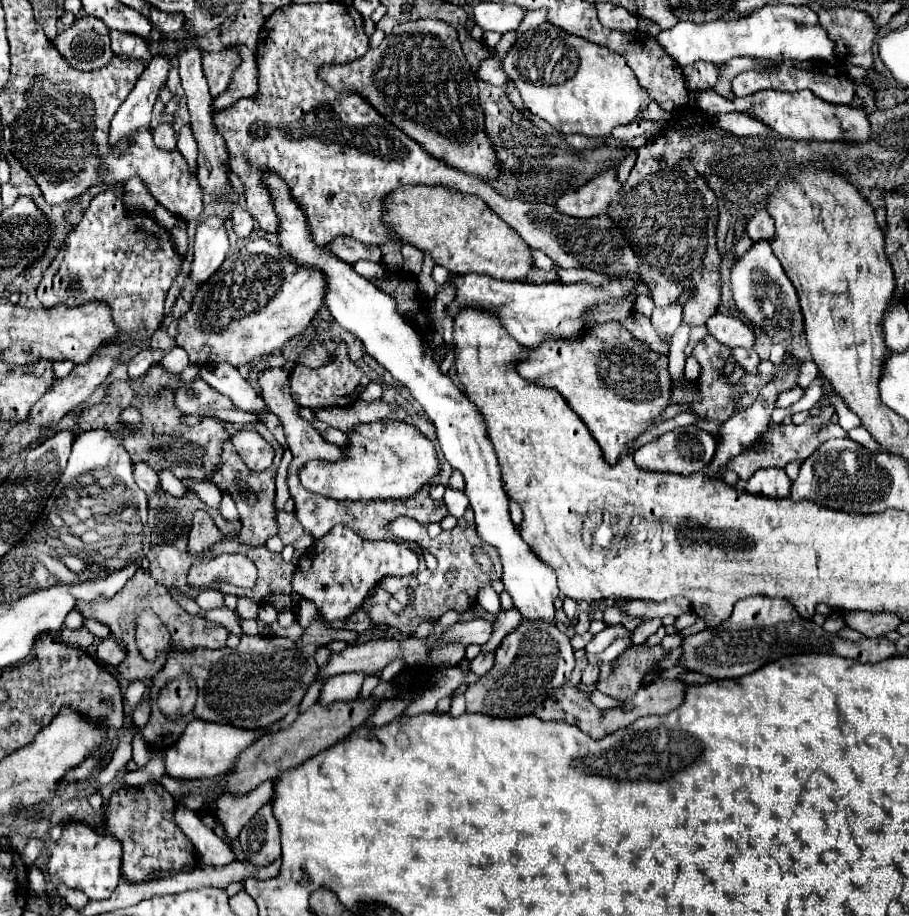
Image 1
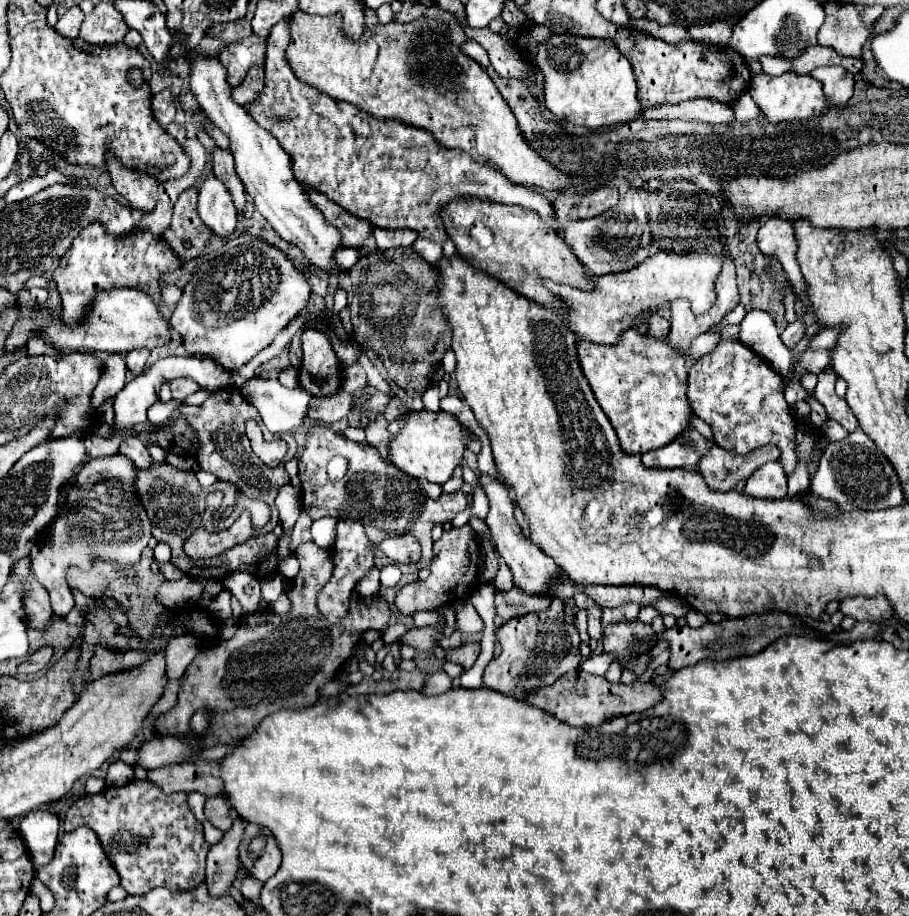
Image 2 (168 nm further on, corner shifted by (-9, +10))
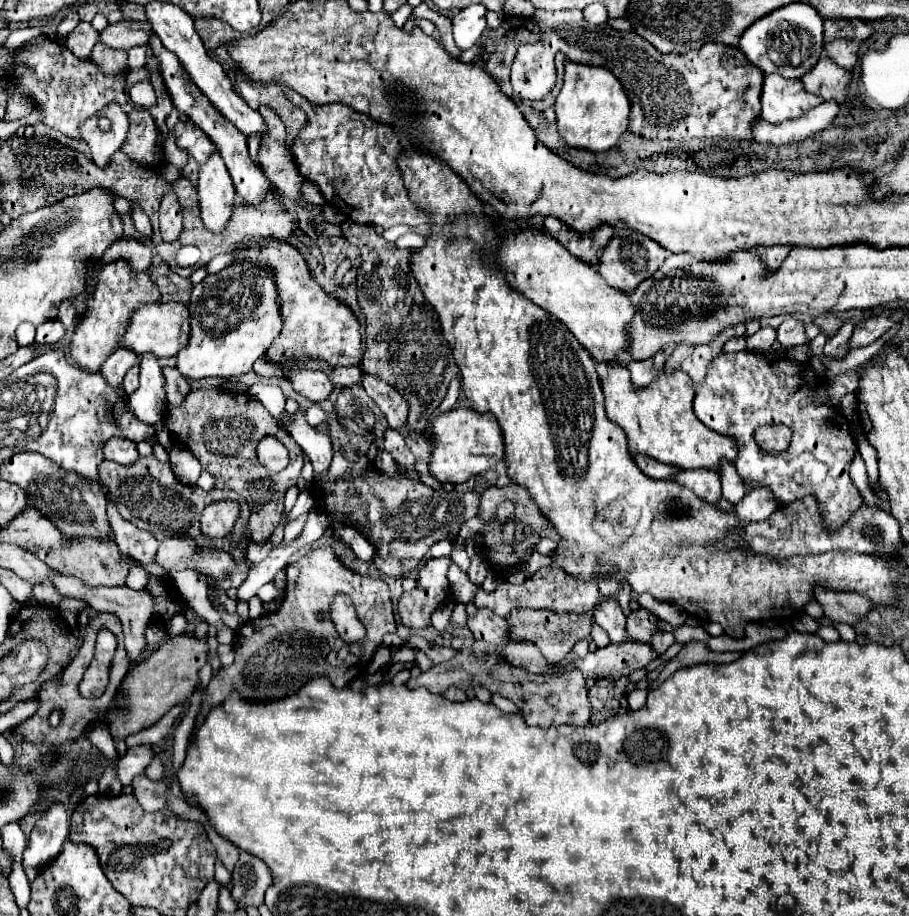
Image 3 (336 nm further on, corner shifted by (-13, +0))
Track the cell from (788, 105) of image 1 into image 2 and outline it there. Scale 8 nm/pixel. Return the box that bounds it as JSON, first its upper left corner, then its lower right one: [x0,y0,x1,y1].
[749,71,829,123]

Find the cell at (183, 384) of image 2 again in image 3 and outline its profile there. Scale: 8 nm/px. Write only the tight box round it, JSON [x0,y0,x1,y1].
[163,367,191,405]

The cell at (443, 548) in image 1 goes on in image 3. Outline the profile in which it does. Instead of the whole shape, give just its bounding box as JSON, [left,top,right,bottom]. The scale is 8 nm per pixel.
[399,557,449,629]

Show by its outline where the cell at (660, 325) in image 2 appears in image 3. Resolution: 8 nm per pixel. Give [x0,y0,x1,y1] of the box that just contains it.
[627,353,665,389]

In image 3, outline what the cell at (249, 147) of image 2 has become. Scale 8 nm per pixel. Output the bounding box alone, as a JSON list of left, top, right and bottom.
[143,1,263,135]

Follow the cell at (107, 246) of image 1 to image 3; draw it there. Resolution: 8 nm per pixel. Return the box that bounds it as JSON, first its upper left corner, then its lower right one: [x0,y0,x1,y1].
[71,261,161,373]

